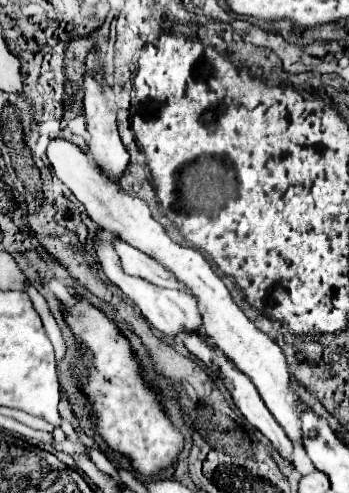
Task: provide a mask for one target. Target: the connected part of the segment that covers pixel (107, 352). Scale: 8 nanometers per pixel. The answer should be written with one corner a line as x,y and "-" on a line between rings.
84,299
76,301
74,311
64,311
74,339
88,347
94,357
94,369
84,383
84,391
94,405
98,431
106,445
112,451
130,457
134,471
144,477
172,465
172,459
182,451
184,437
164,415
154,389
144,383
126,337
120,335
116,325
106,315
90,307

